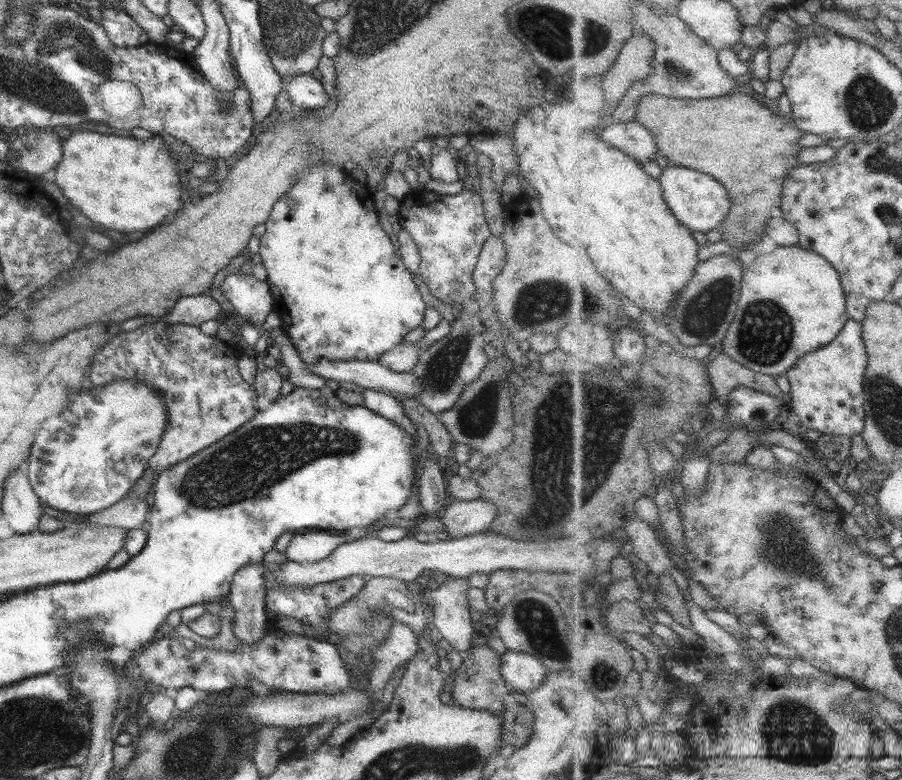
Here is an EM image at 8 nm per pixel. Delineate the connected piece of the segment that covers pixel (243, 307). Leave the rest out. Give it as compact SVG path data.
M227 273L218 287L237 316L258 327L272 311L273 298L266 281L258 281L252 275Z

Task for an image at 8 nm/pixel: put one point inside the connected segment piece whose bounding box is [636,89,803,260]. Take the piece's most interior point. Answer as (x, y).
(721, 135)

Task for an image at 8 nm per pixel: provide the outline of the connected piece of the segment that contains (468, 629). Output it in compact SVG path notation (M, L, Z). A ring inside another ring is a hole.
M447 576L447 579L441 583L435 590L424 592L428 604L432 606L433 619L432 625L438 630L438 636L446 640L455 651L470 651L471 634L473 634L472 620L470 618L469 605L465 594L469 589L466 579L453 578Z

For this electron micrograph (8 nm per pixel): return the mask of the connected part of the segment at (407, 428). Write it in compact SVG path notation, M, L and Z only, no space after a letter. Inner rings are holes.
M362 389L360 393L361 398L363 398L363 407L390 420L393 424L399 425L408 435L416 437L413 422L404 413L402 404L398 398L371 389Z

